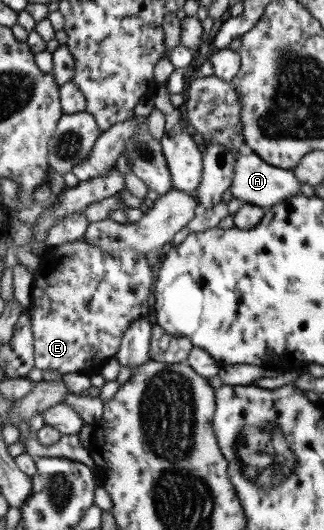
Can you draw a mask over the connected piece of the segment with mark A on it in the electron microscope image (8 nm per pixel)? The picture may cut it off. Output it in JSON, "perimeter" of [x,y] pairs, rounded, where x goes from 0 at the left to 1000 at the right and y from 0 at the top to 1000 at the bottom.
{"perimeter":[[[778,285],[772,291],[735,294],[710,360],[719,372],[750,383],[830,392],[920,368],[932,360],[926,357],[932,347],[938,345],[929,345],[929,340],[917,336],[914,323],[892,317],[846,315],[846,309],[809,300]]]}

